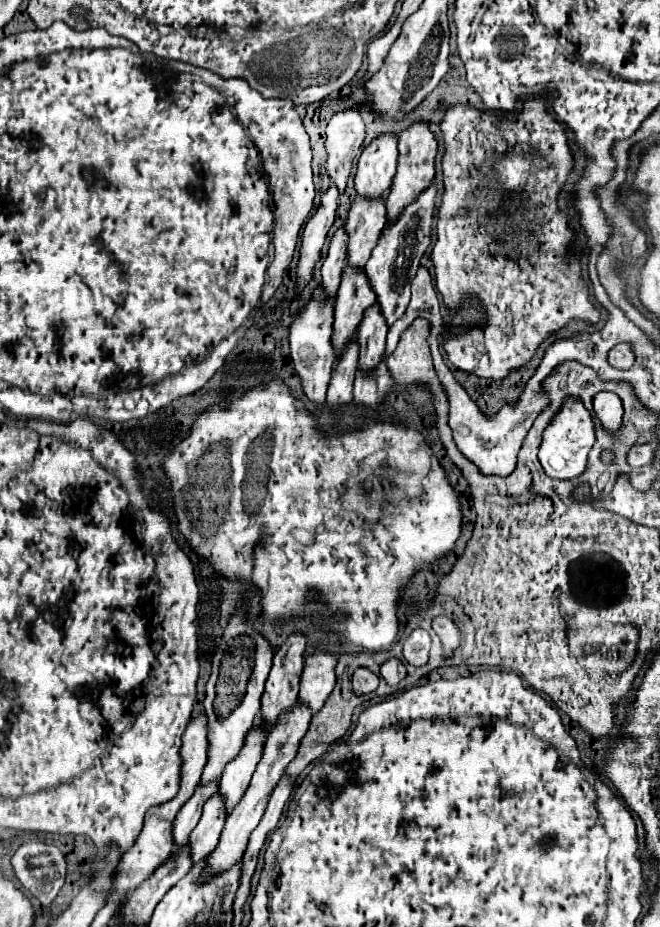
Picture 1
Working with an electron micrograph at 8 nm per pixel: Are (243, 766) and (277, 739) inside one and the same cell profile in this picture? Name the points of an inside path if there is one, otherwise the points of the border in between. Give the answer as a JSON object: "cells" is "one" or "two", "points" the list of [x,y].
{"cells":"two","points":[[228,815],[232,814],[236,805],[240,803],[244,793],[248,790],[249,782],[252,780],[254,771],[262,758],[266,735]]}

